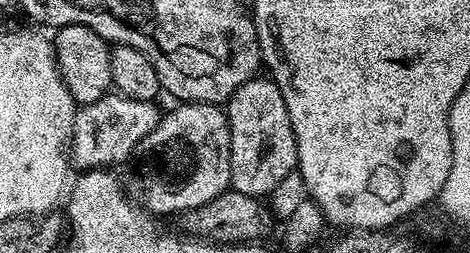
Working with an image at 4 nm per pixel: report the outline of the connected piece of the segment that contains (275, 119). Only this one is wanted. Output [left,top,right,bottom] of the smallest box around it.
[226,76,297,198]

